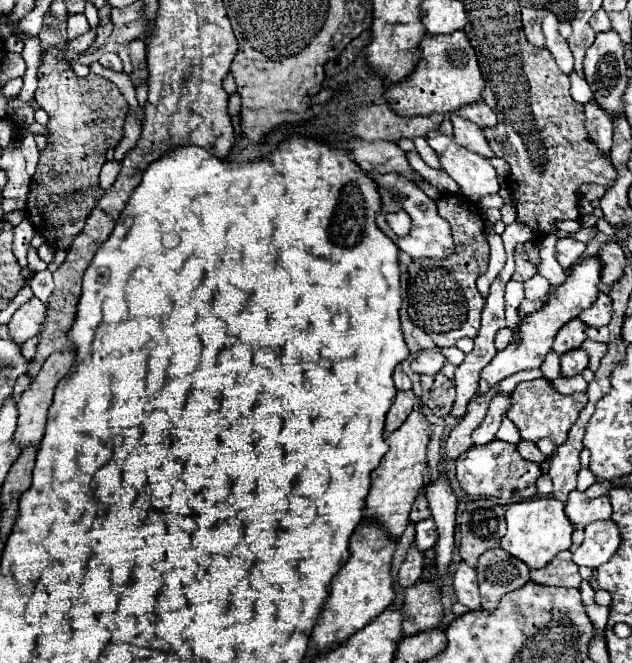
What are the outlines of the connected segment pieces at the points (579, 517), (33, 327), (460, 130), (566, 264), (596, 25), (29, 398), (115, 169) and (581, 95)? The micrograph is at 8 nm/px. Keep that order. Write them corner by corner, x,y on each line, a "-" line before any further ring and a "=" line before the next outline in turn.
570,492
564,510
574,526
586,526
594,520
608,520
612,514
608,496
586,498
582,492
=
32,296
26,304
22,304
14,312
8,324
12,340
16,344
24,344
28,338
36,336
40,332
40,324
44,322
44,316
46,316
46,306
36,296
=
456,112
450,118
452,118
452,124
454,124
454,136
456,136
458,144
464,144
464,148
468,148
468,150
472,150
480,156
494,156
488,142
486,142
482,128
460,118
=
570,236
566,238
558,238
558,244
556,244
556,260
560,262
560,266
564,270
568,270
572,264
578,262
578,258
582,256
582,252
586,250
586,244
584,242
578,242
=
598,10
592,18
590,18
590,26
594,28
594,32
604,32
604,30
610,30
610,20
608,20
608,14
606,10
=
56,352
52,356
48,356
48,360
44,362
42,370
38,372
38,376
32,380
32,384
24,390
22,398
18,400
18,428
14,432
14,442
22,448
26,446
38,446
42,436
44,436
44,426
46,426
46,412
52,404
52,394
54,394
54,388
58,384
60,378
64,378
68,372
70,372
70,366
74,362
74,354
72,352
=
108,160
104,166
102,166
102,172
100,172
100,192
98,192
98,198
102,198
102,194
114,184
118,172
120,172
120,162
118,160
=
576,72
570,74
570,82
572,82
572,88
570,88
572,98
580,104
586,104
592,98
592,90
588,88
588,82
584,78
580,78

